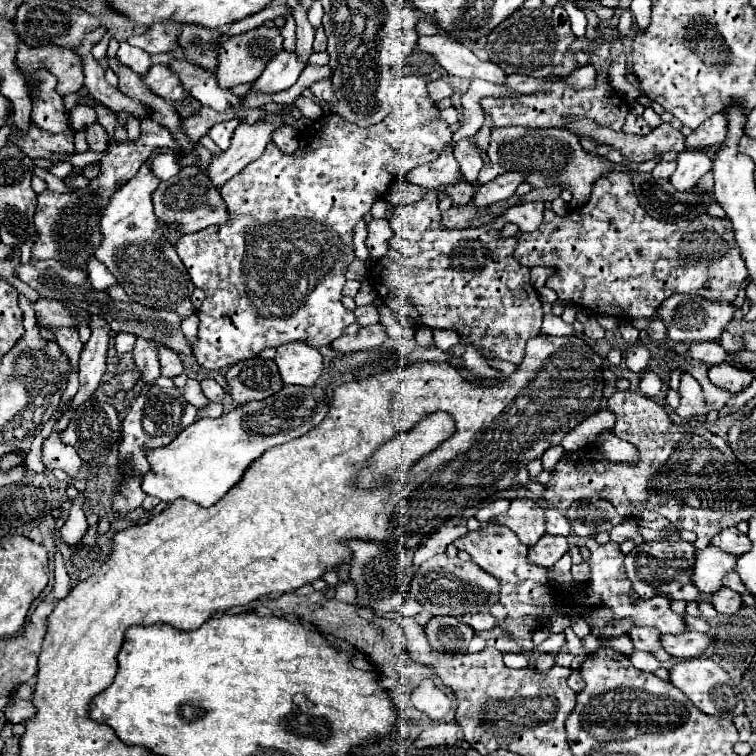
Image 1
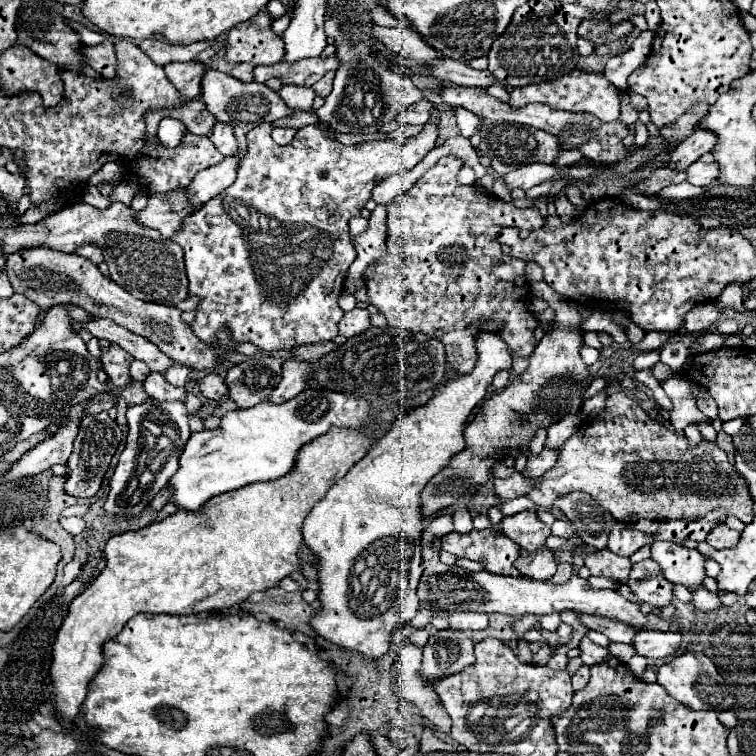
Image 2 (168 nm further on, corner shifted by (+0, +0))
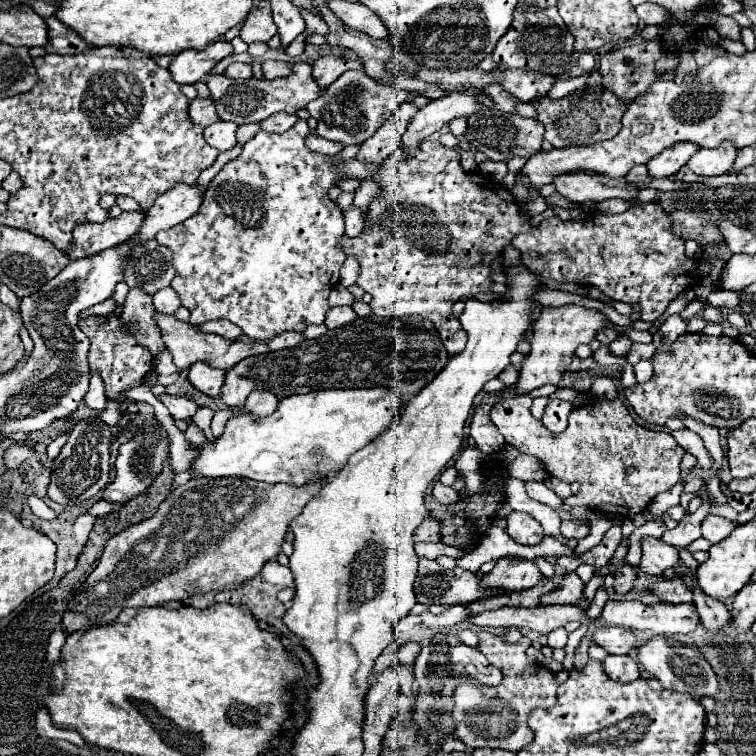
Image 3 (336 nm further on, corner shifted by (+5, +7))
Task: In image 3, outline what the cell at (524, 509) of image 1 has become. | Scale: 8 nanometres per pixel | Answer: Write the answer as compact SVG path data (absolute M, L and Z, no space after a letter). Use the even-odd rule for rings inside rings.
M519 511L509 513L507 533L515 543L521 543L521 545L537 545L545 537L543 527L531 515L519 513Z

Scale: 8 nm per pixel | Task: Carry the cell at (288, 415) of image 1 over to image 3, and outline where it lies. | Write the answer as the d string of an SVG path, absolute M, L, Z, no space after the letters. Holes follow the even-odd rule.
M389 387L329 389L291 395L287 399L281 399L275 413L267 419L249 417L247 413L229 419L223 437L199 449L199 457L193 461L191 471L205 477L247 477L265 483L289 483L295 487L301 487L309 481L329 481L337 471L341 471L351 453L369 445L373 437L377 439L379 433L387 429L387 425L399 415L401 403L401 397Z

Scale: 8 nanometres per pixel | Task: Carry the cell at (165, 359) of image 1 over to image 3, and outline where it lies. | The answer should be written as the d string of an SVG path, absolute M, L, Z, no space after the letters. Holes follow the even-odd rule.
M131 289L125 299L121 319L125 319L129 331L137 335L137 341L141 341L141 345L145 345L153 355L157 355L165 349L165 345L157 325L153 323L154 311L155 307L149 293L141 289Z

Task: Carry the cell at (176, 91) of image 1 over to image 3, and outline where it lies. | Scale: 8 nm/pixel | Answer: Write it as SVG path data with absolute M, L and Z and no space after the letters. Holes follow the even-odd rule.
M219 39L209 49L203 49L201 53L185 51L173 57L169 71L173 75L173 81L179 85L195 85L199 79L203 79L215 63L225 59L227 55L233 53L231 43Z

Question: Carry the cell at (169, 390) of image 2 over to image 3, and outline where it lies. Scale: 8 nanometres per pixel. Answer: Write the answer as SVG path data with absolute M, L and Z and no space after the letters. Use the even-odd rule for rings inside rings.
M161 395L159 397L161 403L165 403L165 407L171 411L171 417L173 419L179 419L179 421L185 421L187 425L193 423L193 415L197 411L197 403L187 399L187 397L173 397L173 395Z

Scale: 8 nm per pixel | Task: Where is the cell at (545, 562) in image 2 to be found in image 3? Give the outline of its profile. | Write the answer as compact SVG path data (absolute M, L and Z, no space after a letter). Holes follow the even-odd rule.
M503 557L497 561L493 571L481 579L485 589L503 589L503 595L513 591L531 589L541 579L541 571L533 561L515 561L513 557Z

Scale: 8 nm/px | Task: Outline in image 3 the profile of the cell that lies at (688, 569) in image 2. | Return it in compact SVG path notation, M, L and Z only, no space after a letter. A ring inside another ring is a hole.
M641 541L641 563L639 569L647 575L661 575L665 569L679 563L677 551L663 541Z

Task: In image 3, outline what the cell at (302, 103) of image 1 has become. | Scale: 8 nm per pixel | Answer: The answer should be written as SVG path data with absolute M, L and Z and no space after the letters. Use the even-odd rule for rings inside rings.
M263 61L261 69L265 79L277 79L277 77L289 75L289 63L285 61Z

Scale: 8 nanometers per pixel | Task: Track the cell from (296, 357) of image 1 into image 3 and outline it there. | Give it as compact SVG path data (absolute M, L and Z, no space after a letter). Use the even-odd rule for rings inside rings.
M253 391L247 397L243 409L235 409L235 413L251 413L255 417L267 417L267 415L271 415L275 411L277 403L279 401L277 401L277 397L273 393L257 393L257 391Z

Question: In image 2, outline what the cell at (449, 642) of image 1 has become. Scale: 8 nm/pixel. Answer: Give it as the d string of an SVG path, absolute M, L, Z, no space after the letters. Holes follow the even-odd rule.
M438 630L426 646L420 674L426 680L460 672L474 662L474 642L462 630Z

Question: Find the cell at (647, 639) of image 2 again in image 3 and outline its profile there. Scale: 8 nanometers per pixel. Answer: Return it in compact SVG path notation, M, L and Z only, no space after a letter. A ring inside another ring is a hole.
M603 625L603 627L597 627L591 637L595 645L603 647L609 655L627 655L635 647L635 635L631 629Z

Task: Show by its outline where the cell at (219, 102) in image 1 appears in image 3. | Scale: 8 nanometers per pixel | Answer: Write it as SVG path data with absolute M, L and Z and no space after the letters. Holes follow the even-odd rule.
M297 61L291 65L291 75L281 79L229 79L225 75L211 75L205 79L207 87L211 91L211 99L217 105L217 113L225 121L233 121L237 125L243 123L259 123L273 113L285 111L285 113L297 113L299 109L305 109L307 103L323 95L323 87L319 87L311 77L311 65Z

